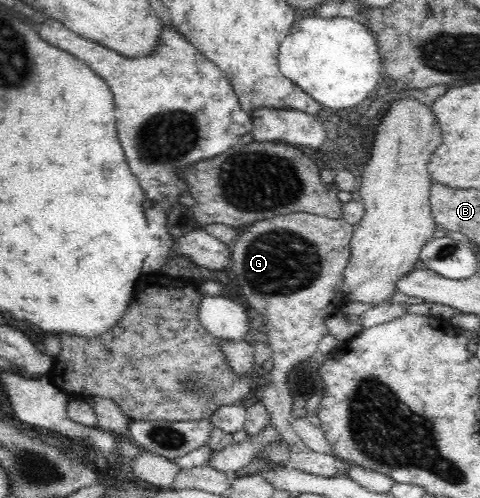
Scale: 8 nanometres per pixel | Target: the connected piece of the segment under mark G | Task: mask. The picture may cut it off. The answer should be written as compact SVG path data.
M305 212L288 213L271 219L264 219L252 223L241 231L237 239L231 244L233 254L233 270L238 278L240 292L244 294L244 300L248 308L254 314L262 316L266 323L264 330L269 337L267 343L272 350L274 368L265 377L270 381L263 390L262 403L270 413L271 424L276 427L282 438L282 443L290 452L289 464L297 469L310 474L331 477L338 472L336 462L338 458L333 455L316 453L292 430L293 398L288 391L288 375L291 370L299 366L305 360L309 360L316 351L322 339L329 334L326 327L326 318L332 317L340 311L340 305L332 308L330 304L336 298L336 292L344 288L344 270L348 266L348 260L352 256L350 244L355 225L346 222L343 218L328 218L317 214Z

